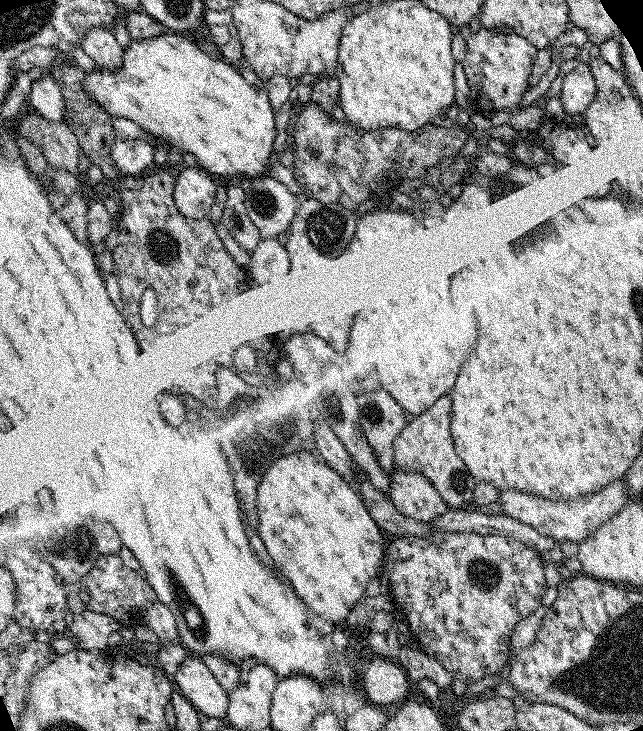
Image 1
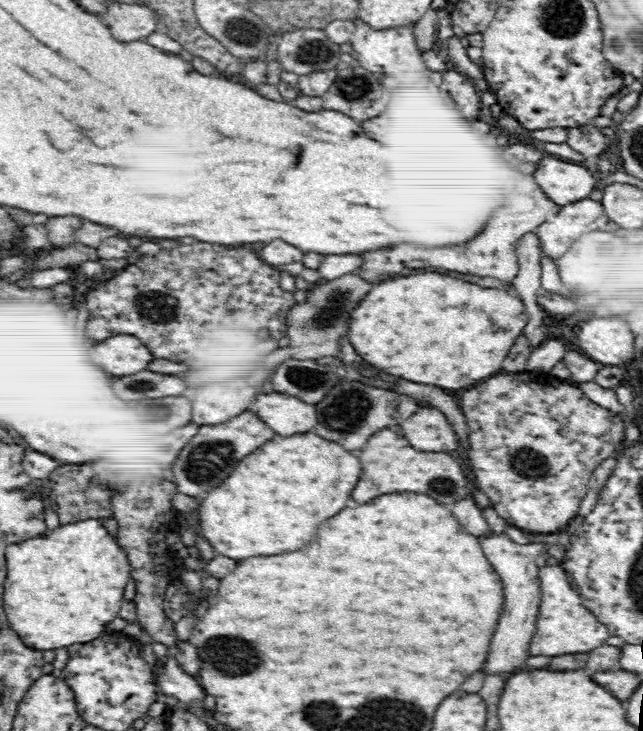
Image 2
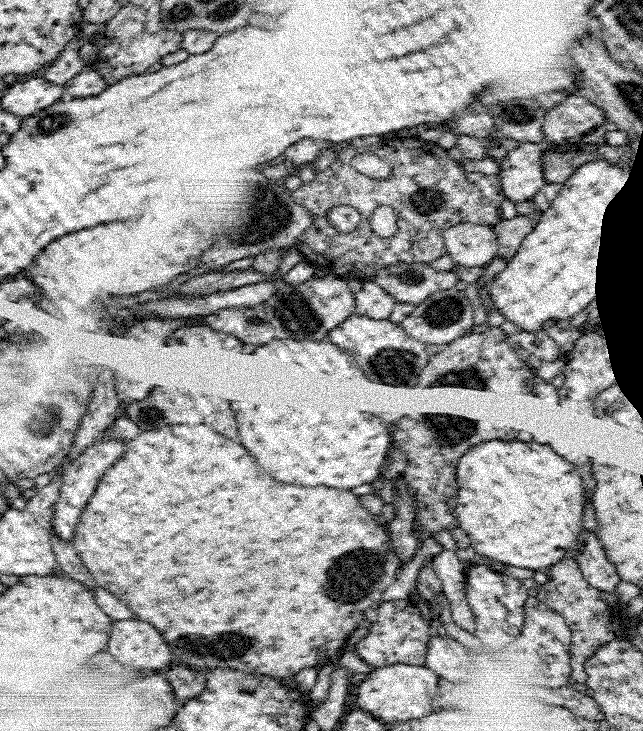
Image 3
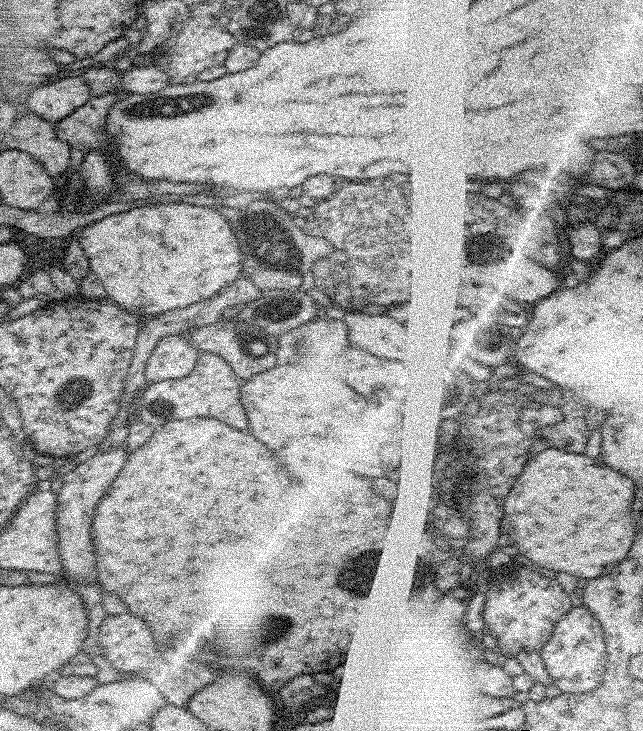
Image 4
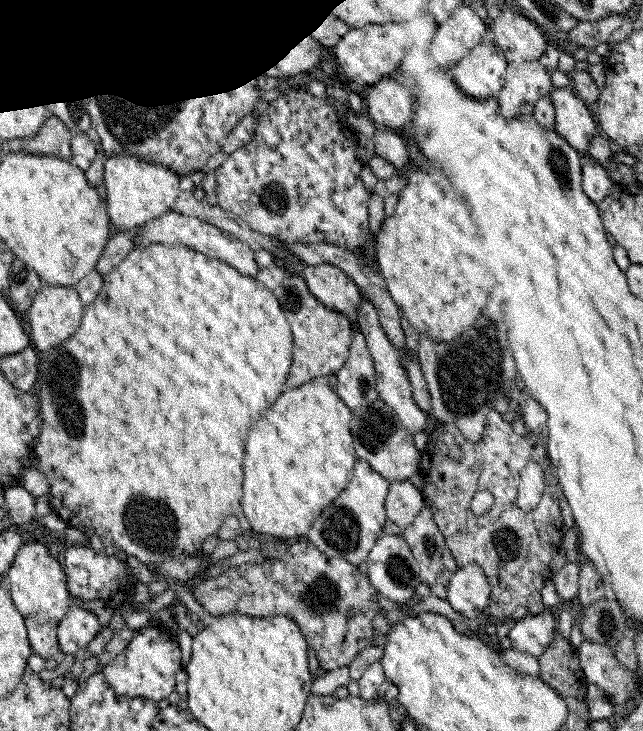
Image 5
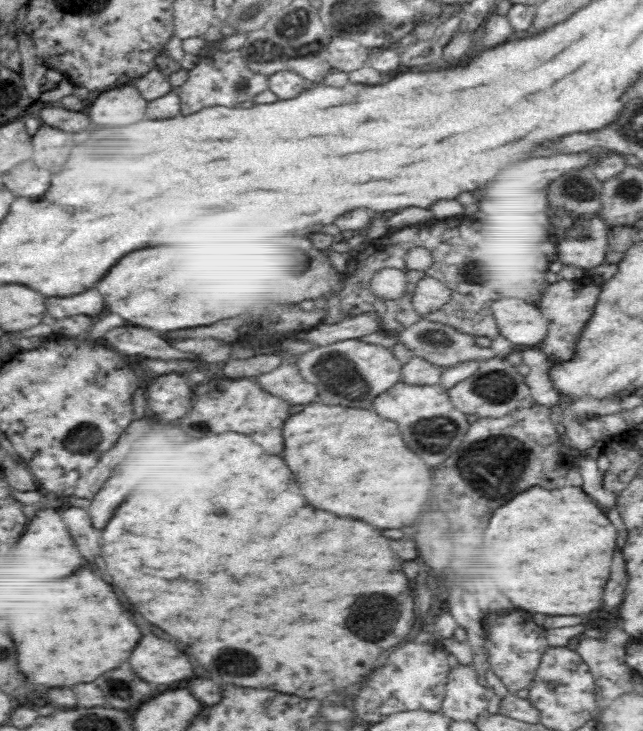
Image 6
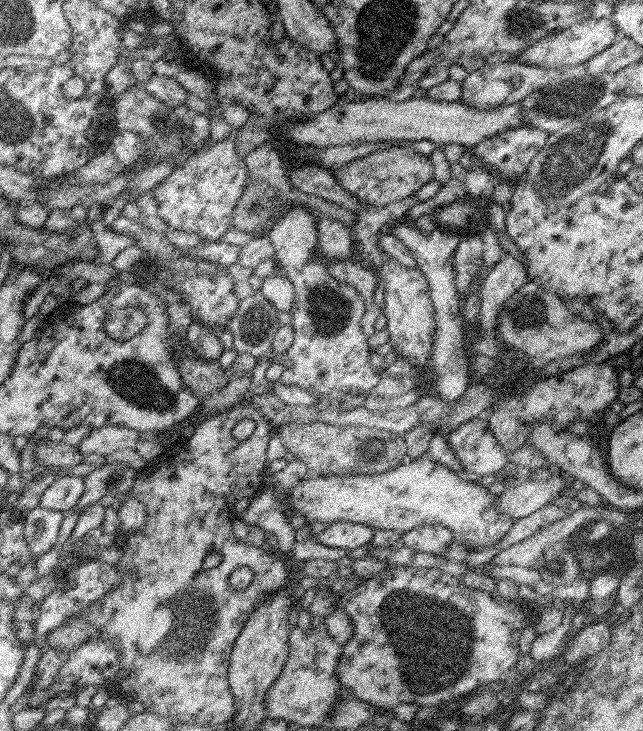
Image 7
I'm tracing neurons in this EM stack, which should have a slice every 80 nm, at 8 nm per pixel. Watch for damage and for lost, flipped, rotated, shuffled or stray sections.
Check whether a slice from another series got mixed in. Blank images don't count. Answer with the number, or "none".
7

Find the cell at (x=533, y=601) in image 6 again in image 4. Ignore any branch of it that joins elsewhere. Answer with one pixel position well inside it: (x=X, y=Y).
(x=570, y=515)

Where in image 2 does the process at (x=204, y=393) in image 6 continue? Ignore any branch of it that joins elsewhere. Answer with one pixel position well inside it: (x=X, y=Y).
(x=388, y=465)

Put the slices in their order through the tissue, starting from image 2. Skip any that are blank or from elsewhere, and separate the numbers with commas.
2, 4, 1, 5, 3, 6

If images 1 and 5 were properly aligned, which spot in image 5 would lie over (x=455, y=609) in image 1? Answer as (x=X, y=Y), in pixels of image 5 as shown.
(x=312, y=168)

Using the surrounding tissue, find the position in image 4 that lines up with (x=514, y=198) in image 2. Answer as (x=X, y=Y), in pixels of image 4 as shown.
(x=101, y=122)

